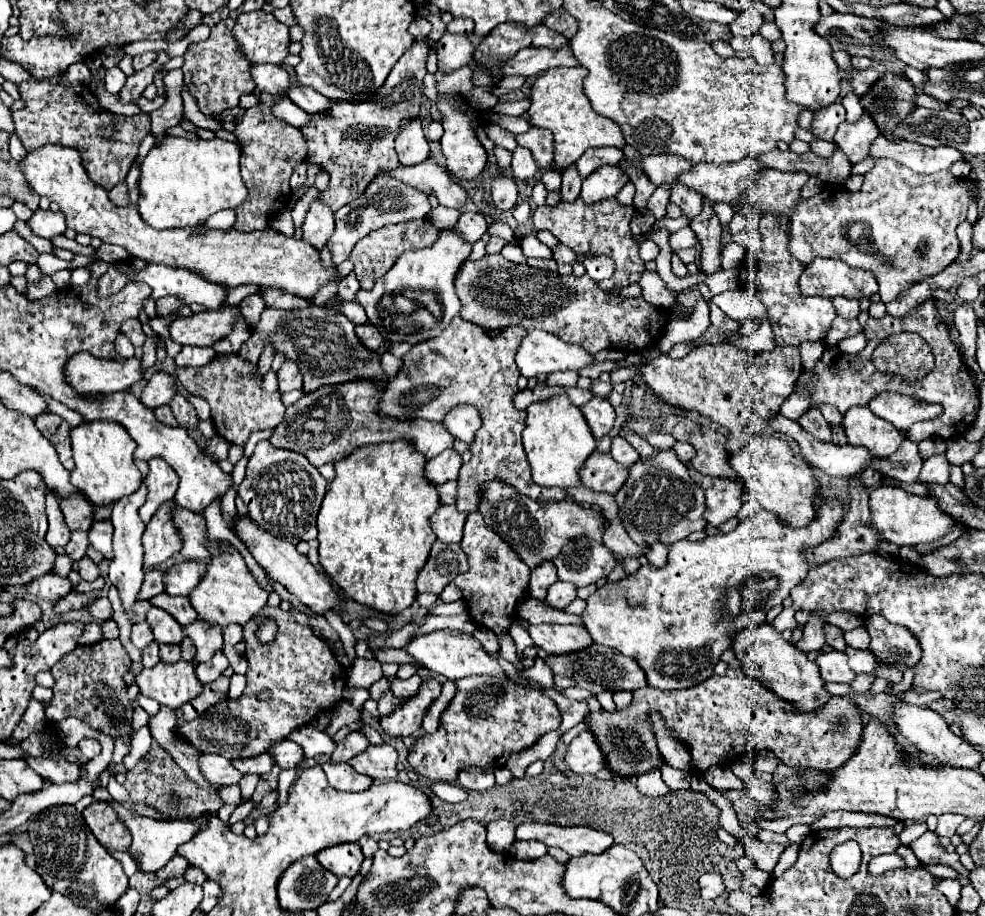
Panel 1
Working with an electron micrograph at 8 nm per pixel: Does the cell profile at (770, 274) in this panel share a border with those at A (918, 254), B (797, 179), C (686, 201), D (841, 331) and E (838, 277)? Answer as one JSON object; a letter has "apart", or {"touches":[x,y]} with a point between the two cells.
{"A":{"touches":[788,242]},"B":{"touches":[771,211]},"C":"apart","D":{"touches":[829,328]},"E":{"touches":[809,295]}}

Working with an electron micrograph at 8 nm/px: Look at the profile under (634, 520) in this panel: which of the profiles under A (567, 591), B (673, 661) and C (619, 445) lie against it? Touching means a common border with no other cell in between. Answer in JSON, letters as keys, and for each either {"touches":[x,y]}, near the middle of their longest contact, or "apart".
{"A":"apart","B":{"touches":[667,554]},"C":{"touches":[634,462]}}

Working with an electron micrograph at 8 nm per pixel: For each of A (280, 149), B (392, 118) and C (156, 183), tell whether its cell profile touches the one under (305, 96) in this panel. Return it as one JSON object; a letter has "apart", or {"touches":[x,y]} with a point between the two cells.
{"A":"apart","B":{"touches":[322,113]},"C":"apart"}

